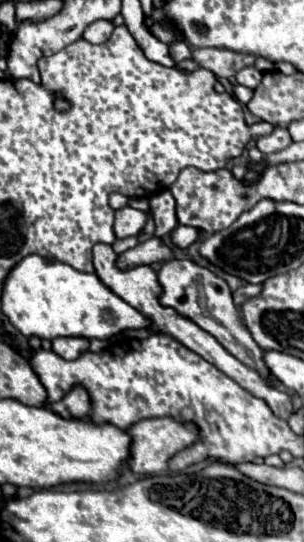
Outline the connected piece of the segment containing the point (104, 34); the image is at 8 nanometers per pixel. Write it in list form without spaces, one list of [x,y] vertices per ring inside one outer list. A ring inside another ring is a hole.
[[[96,20],[84,30],[82,38],[86,42],[92,42],[92,44],[102,44],[102,42],[106,42],[110,38],[112,30],[114,30],[114,22],[112,20],[110,22],[108,20]]]

